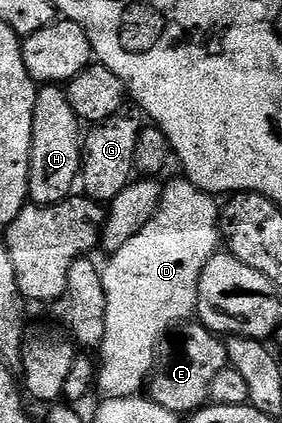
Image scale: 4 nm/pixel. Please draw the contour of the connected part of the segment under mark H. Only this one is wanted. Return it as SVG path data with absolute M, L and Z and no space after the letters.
M42 86L33 112L33 146L29 160L29 201L34 205L57 205L74 196L81 177L83 122L71 107L62 86Z

